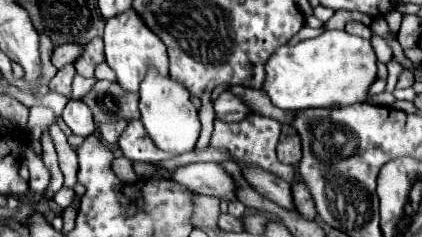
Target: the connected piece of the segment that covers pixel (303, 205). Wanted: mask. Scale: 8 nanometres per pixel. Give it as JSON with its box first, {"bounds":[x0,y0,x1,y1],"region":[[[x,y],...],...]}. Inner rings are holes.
{"bounds":[292,181,316,221],"region":[[[302,181],[292,183],[292,201],[294,201],[294,207],[298,209],[298,213],[304,219],[312,221],[316,217],[316,207],[314,207],[312,195],[308,193],[308,189],[306,189],[306,185]]]}

